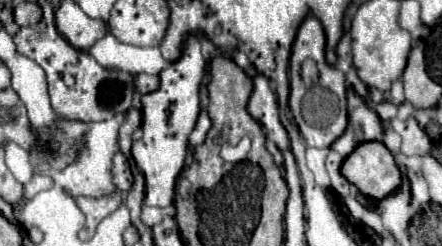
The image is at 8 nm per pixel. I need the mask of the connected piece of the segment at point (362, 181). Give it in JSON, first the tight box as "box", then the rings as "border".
{"box":[341,141,401,199],"border":[[[377,141],[359,145],[341,167],[347,177],[365,197],[385,199],[401,187],[401,173],[393,161],[391,151]]]}

